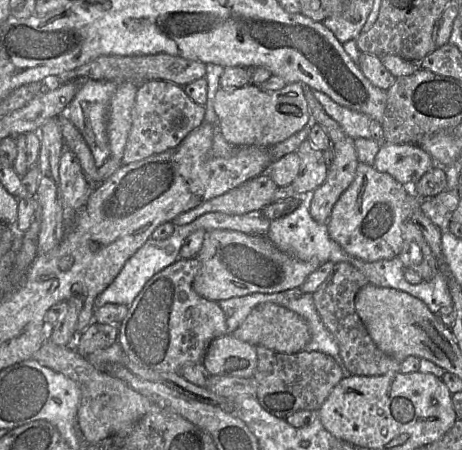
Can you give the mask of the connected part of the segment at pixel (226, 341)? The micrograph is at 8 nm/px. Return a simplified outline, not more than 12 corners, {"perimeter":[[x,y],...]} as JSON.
{"perimeter":[[226,334],[209,344],[210,375],[249,378],[255,346]]}

